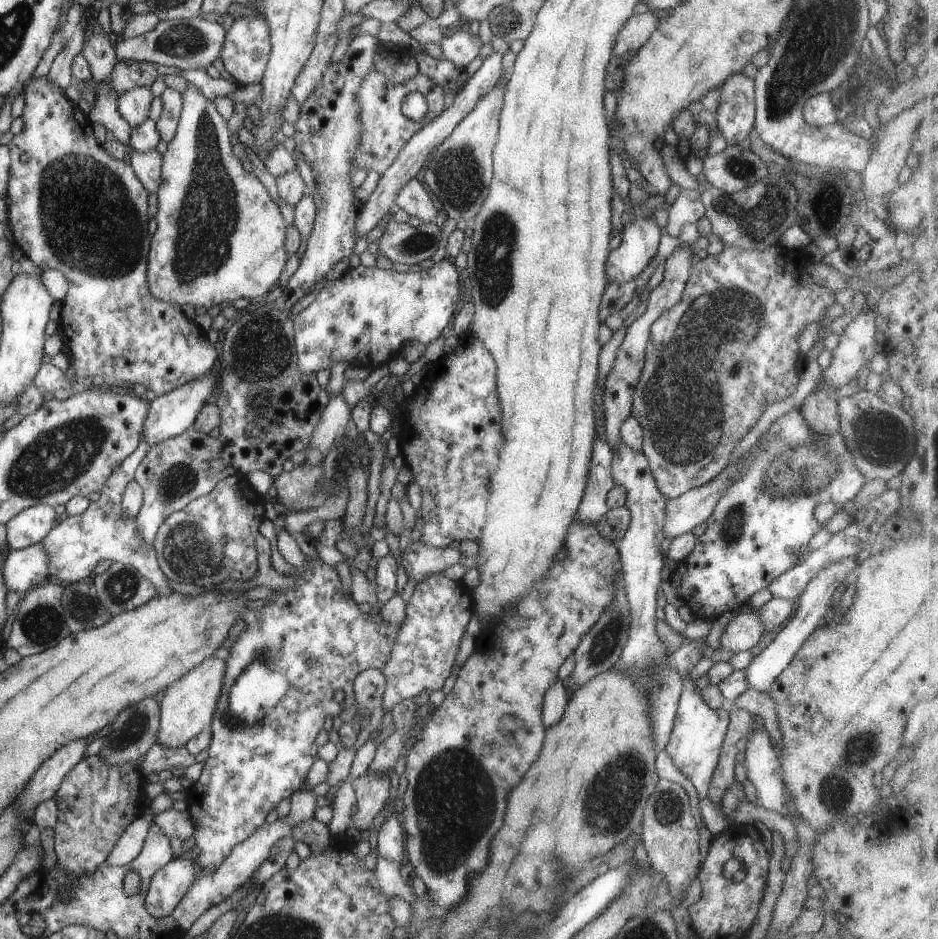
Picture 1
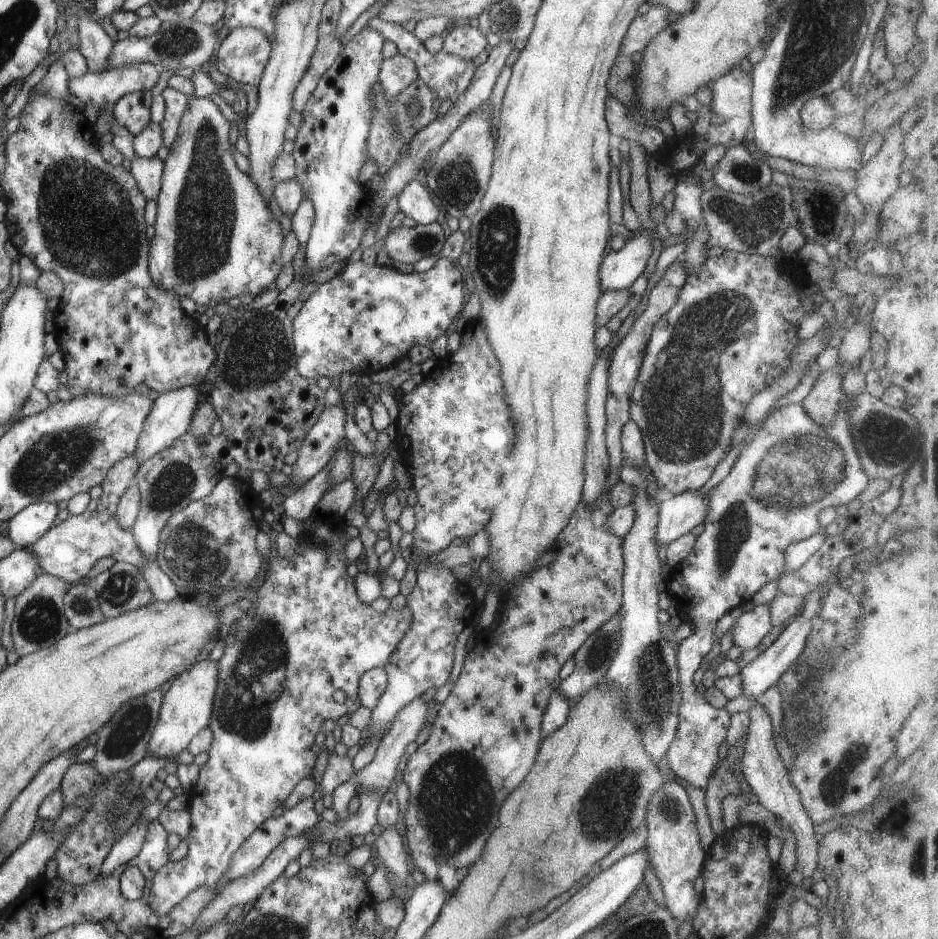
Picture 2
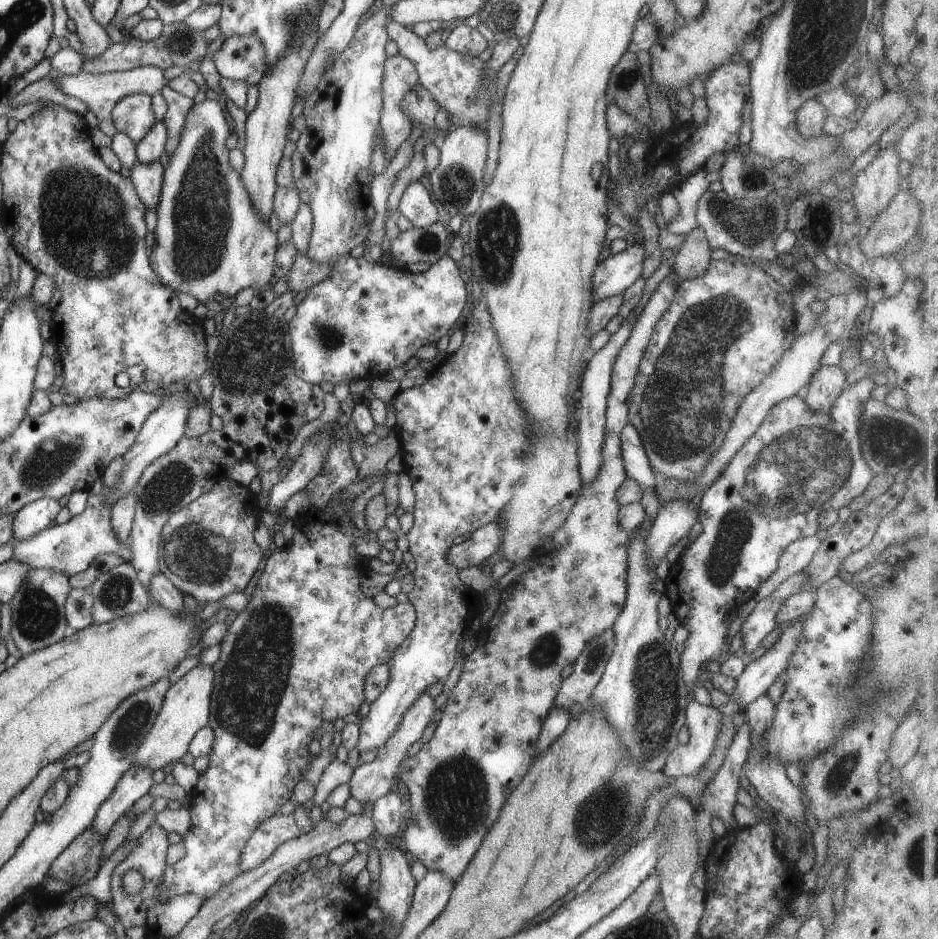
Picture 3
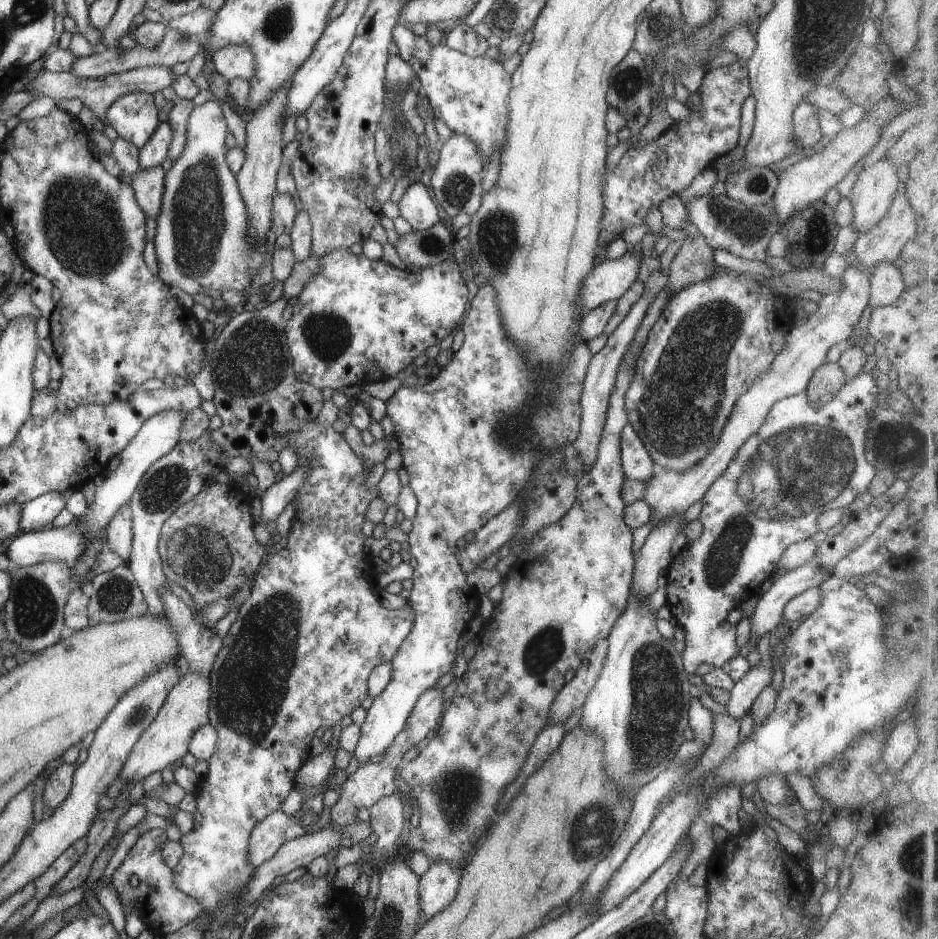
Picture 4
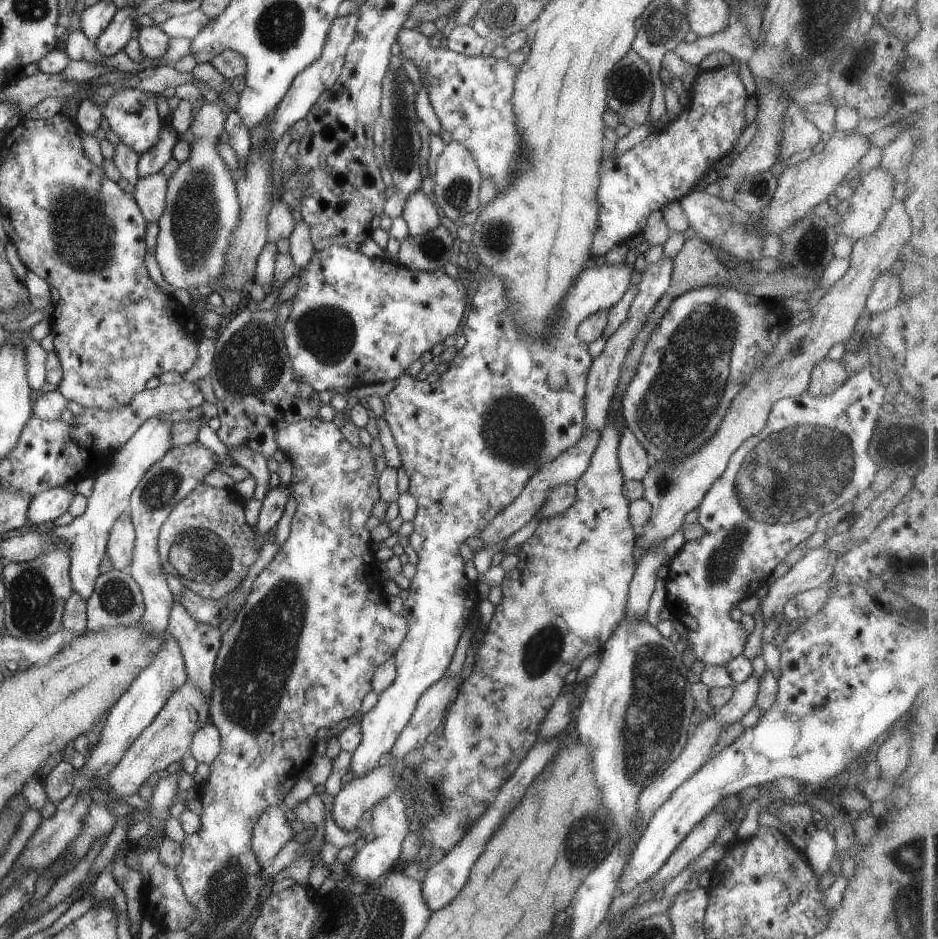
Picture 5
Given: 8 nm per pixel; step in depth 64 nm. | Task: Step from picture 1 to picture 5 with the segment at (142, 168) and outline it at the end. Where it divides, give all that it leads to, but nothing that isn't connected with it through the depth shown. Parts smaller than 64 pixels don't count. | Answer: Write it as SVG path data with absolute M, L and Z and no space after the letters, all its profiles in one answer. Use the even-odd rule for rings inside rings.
M162 171L139 177L131 192L148 223L156 223L166 208L167 180Z

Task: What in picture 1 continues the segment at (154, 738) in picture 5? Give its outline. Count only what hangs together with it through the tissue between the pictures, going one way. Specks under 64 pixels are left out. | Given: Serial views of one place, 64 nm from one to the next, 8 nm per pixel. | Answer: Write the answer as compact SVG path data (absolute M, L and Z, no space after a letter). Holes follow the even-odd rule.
M208 657L166 688L166 695L159 704L161 725L156 743L173 749L184 747L193 736L209 728L222 692L225 666L224 659Z

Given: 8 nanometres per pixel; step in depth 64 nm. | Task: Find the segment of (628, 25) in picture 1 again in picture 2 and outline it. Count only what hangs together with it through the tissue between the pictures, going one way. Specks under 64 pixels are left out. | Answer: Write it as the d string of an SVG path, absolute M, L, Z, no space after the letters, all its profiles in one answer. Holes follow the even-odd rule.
M656 5L651 6L647 14L636 15L624 35L620 52L628 52L630 55L632 52L643 51L653 36L656 36L670 24L667 21L668 12L666 7Z

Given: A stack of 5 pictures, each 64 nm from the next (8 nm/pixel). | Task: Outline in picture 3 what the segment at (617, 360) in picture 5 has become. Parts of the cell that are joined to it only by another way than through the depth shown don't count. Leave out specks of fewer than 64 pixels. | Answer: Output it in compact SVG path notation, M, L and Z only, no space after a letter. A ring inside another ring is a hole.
M627 321L610 337L604 348L591 353L590 360L583 374L580 398L578 400L578 448L579 474L584 485L589 485L597 479L599 468L603 463L603 444L605 435L605 418L607 411L607 398L610 394L612 369L616 355L621 351L622 345L629 339L632 326Z

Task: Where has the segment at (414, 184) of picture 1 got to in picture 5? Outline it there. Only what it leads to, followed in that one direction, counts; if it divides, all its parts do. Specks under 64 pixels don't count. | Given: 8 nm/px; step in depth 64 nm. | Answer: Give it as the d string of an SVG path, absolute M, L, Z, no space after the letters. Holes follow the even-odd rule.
M421 188L408 195L401 215L408 223L412 236L426 234L440 224L438 208Z

